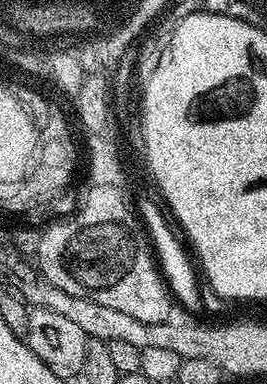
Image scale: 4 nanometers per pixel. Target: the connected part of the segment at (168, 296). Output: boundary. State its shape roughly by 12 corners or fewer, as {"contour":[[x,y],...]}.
{"contour":[[116,186],[45,226],[47,282],[144,323],[172,294]]}

